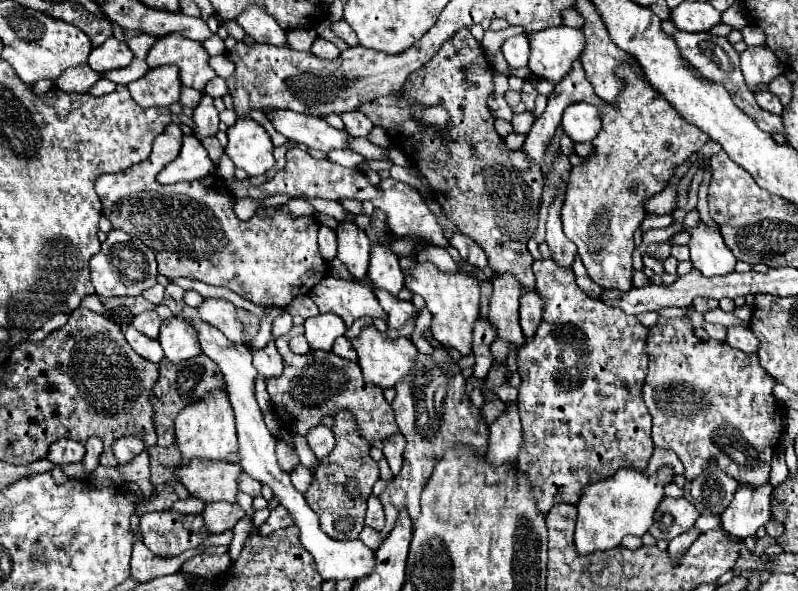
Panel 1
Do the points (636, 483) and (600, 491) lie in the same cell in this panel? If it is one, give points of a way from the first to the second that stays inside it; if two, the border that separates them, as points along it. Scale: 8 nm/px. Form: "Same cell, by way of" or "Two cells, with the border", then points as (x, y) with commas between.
Same cell, by way of (605, 486)

